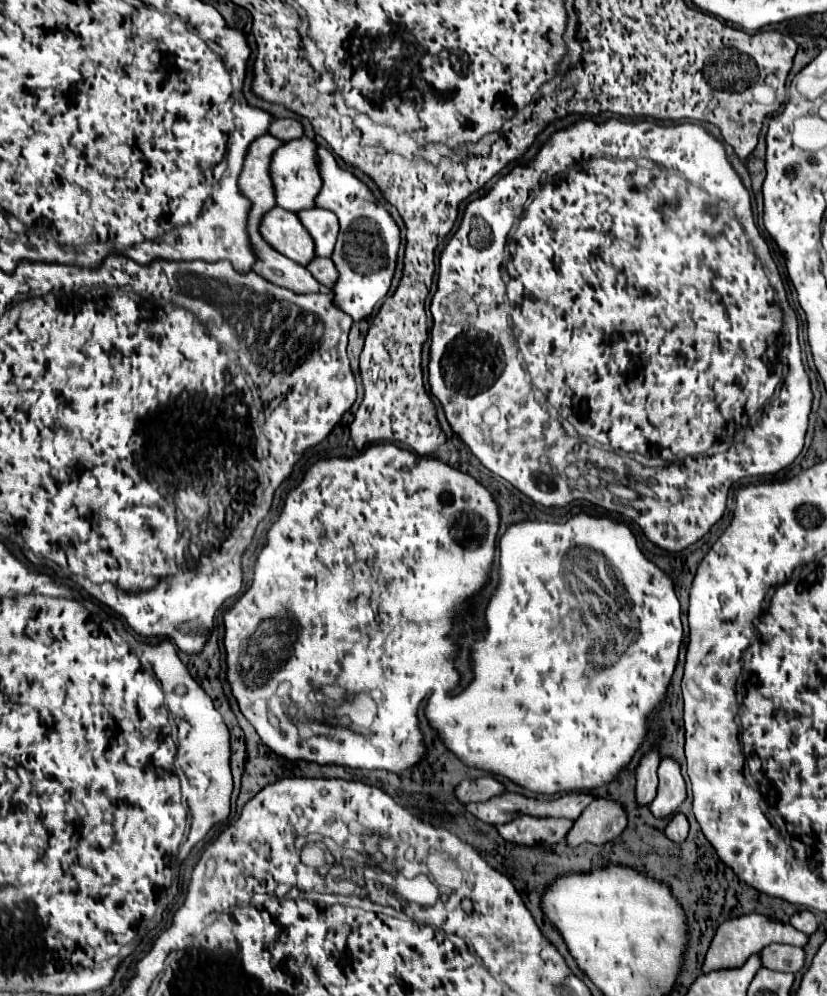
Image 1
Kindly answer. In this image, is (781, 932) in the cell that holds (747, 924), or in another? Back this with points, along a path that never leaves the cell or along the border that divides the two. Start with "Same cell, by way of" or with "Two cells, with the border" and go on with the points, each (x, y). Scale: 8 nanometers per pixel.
Same cell, by way of (762, 938)

